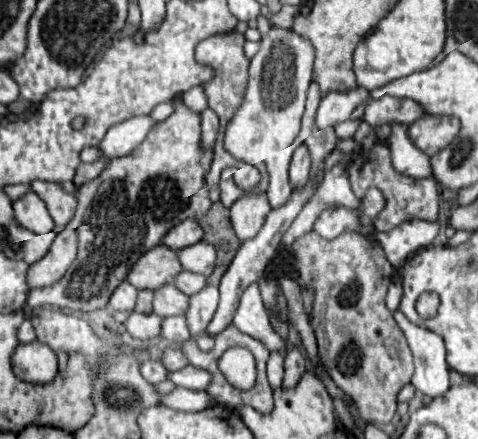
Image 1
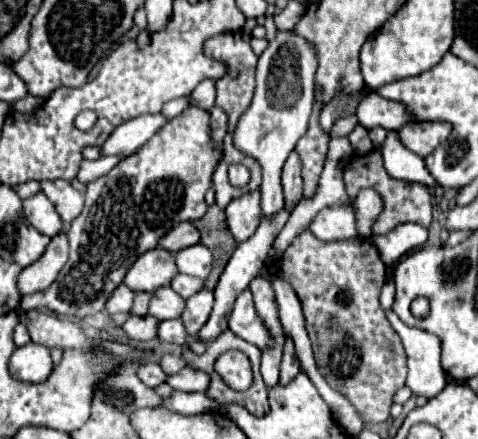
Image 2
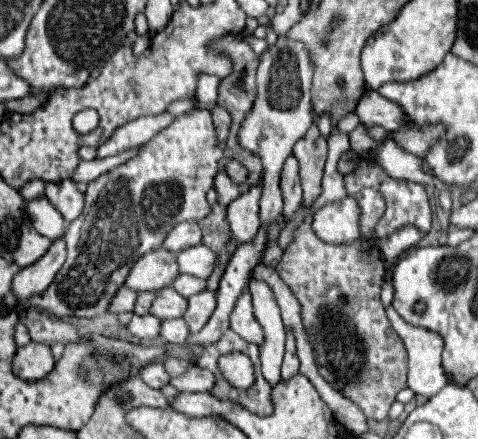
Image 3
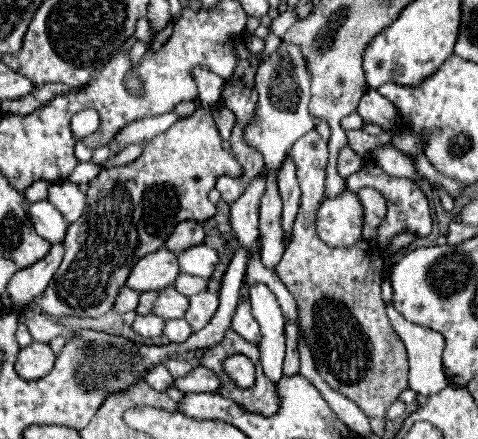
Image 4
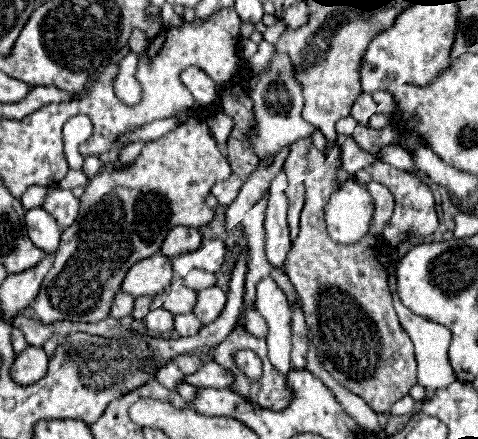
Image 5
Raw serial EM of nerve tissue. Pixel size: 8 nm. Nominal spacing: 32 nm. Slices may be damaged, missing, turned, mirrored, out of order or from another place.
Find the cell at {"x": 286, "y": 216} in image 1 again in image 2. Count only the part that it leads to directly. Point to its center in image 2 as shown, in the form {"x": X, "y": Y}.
{"x": 249, "y": 257}

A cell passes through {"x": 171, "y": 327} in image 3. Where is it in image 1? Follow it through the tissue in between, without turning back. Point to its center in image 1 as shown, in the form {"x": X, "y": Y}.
{"x": 175, "y": 329}

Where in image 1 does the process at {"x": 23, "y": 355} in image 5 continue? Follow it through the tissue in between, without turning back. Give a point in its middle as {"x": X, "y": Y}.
{"x": 33, "y": 362}

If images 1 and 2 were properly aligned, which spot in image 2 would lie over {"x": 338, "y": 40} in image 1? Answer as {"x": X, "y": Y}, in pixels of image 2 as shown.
{"x": 344, "y": 38}

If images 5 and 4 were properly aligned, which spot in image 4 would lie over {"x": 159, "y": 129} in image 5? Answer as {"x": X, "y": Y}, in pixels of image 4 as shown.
{"x": 166, "y": 124}

